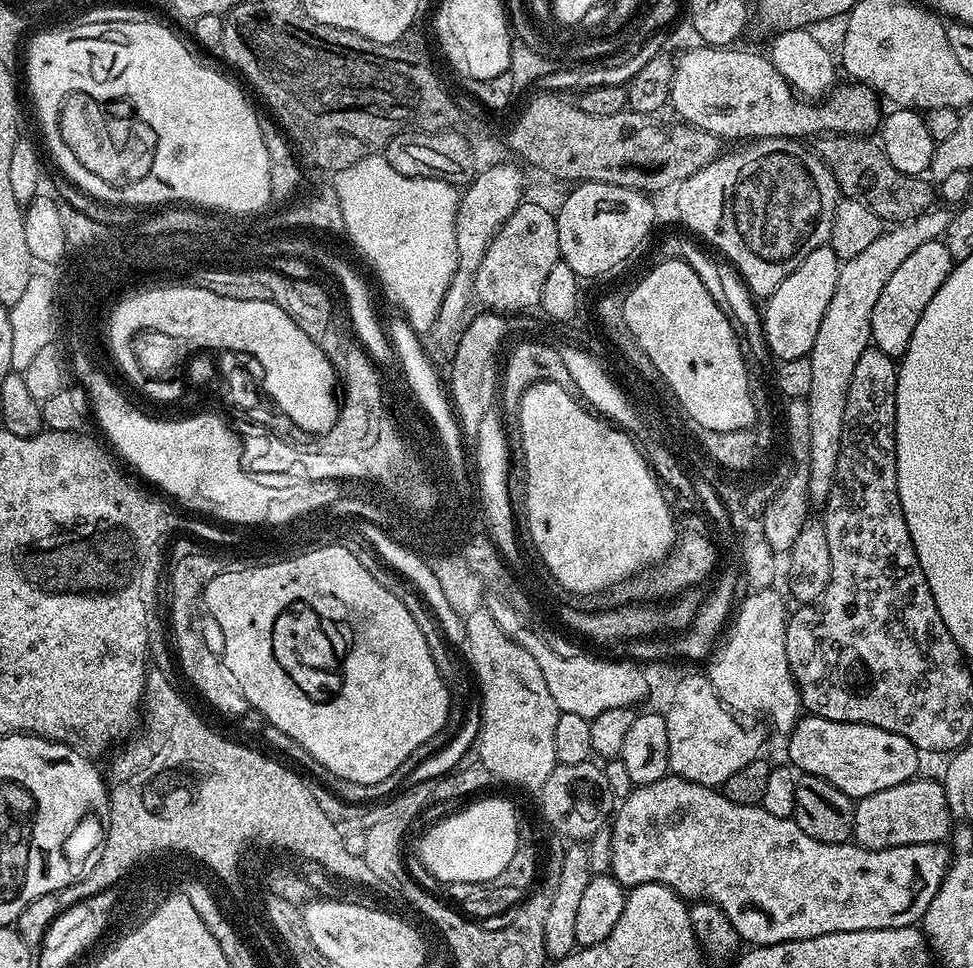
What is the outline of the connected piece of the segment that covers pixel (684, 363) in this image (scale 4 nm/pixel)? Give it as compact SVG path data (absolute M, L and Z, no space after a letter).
M668 258L660 263L664 264L646 271L643 284L640 284L635 295L628 300L626 319L631 323L635 337L640 337L641 343L652 353L652 359L659 364L660 371L668 376L672 387L680 393L680 399L687 404L688 411L692 412L701 424L711 428L738 428L748 424L752 418L752 405L748 401L747 392L753 385L748 380L748 368L744 365L745 349L729 313L716 304L710 296L710 291L702 284L702 279L687 261Z

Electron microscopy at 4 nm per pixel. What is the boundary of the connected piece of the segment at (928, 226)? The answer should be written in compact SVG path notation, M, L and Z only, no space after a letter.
M936 206L925 212L923 215L915 219L909 220L907 223L897 223L895 226L889 227L887 230L881 231L878 238L874 238L874 242L870 242L870 246L866 246L866 250L862 250L862 254L858 254L855 258L843 261L840 265L840 273L838 274L838 286L834 286L834 298L830 298L830 306L826 306L826 314L822 314L822 326L818 326L818 338L814 338L814 346L812 351L808 353L807 359L810 362L810 394L806 397L808 409L810 410L810 474L808 475L808 502L812 506L822 506L830 498L830 486L834 484L836 477L836 466L838 464L838 450L840 449L840 439L842 438L842 414L846 410L846 394L850 390L850 378L854 378L854 366L858 366L858 358L862 358L862 354L872 344L872 331L870 330L870 314L874 314L874 305L878 303L878 298L882 294L882 290L886 286L886 282L892 275L894 270L898 270L898 266L902 266L902 262L906 262L906 258L910 258L910 254L914 254L914 250L918 250L918 246L922 246L922 242L930 242L943 237L948 231L950 222L952 221L952 212L947 207Z

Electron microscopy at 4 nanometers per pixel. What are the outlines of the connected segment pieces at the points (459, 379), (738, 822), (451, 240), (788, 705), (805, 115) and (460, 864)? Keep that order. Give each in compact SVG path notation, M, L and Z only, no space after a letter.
M484 310L473 315L470 326L466 326L466 334L462 334L462 342L458 342L458 350L454 354L450 371L446 376L446 388L450 393L451 404L459 420L463 439L468 442L475 441L478 426L482 426L482 418L493 411L498 400L498 361L501 359L500 347L508 336L512 324L507 315Z
M673 774L653 784L633 787L632 793L619 801L611 828L608 864L612 867L612 879L628 890L640 884L661 884L685 901L709 900L722 909L741 941L749 940L752 946L835 932L919 925L943 884L950 861L949 849L940 842L893 848L861 848L852 842L823 844L810 838L791 818L774 818L759 804L730 802L715 787L695 784Z
M383 155L367 156L354 162L352 168L335 173L338 201L341 203L342 218L345 219L345 233L352 244L372 260L372 268L378 279L384 283L388 296L401 308L400 312L408 320L413 331L426 334L438 318L442 298L450 287L458 262L458 242L456 241L456 211L460 205L461 193L457 185L441 180L403 176L390 166Z
M756 590L753 596L739 601L723 637L724 645L715 649L716 657L709 662L706 675L721 704L733 713L765 716L778 731L788 734L801 719L802 705L786 662L786 611L779 594L772 591Z
M736 46L699 47L675 57L668 95L670 108L691 127L706 130L725 141L744 140L740 142L774 138L800 140L804 136L816 138L821 134L867 137L881 127L881 97L869 84L841 83L833 87L826 98L813 102L793 92L767 55L739 52Z
M476 800L469 808L432 824L424 832L420 840L418 859L425 864L426 870L436 878L441 885L446 884L474 884L483 886L487 880L499 881L502 870L514 858L514 850L522 839L520 824L516 821L516 812L508 800Z

